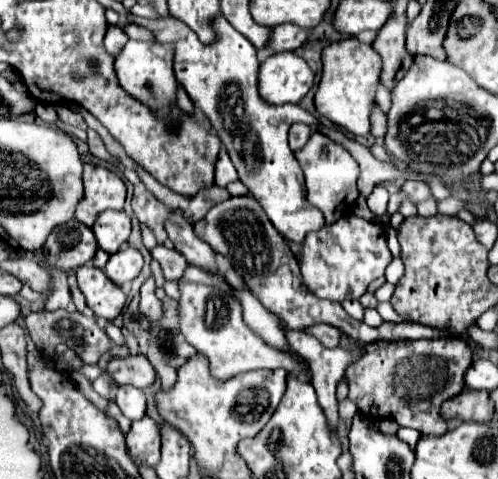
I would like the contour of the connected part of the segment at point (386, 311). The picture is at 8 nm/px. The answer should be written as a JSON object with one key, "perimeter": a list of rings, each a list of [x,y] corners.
{"perimeter":[[[379,301],[379,303],[377,303],[377,311],[379,311],[379,315],[381,315],[385,321],[393,321],[393,323],[401,323],[401,321],[405,321],[405,319],[401,319],[401,317],[395,315],[391,303],[381,303],[381,301]]]}

